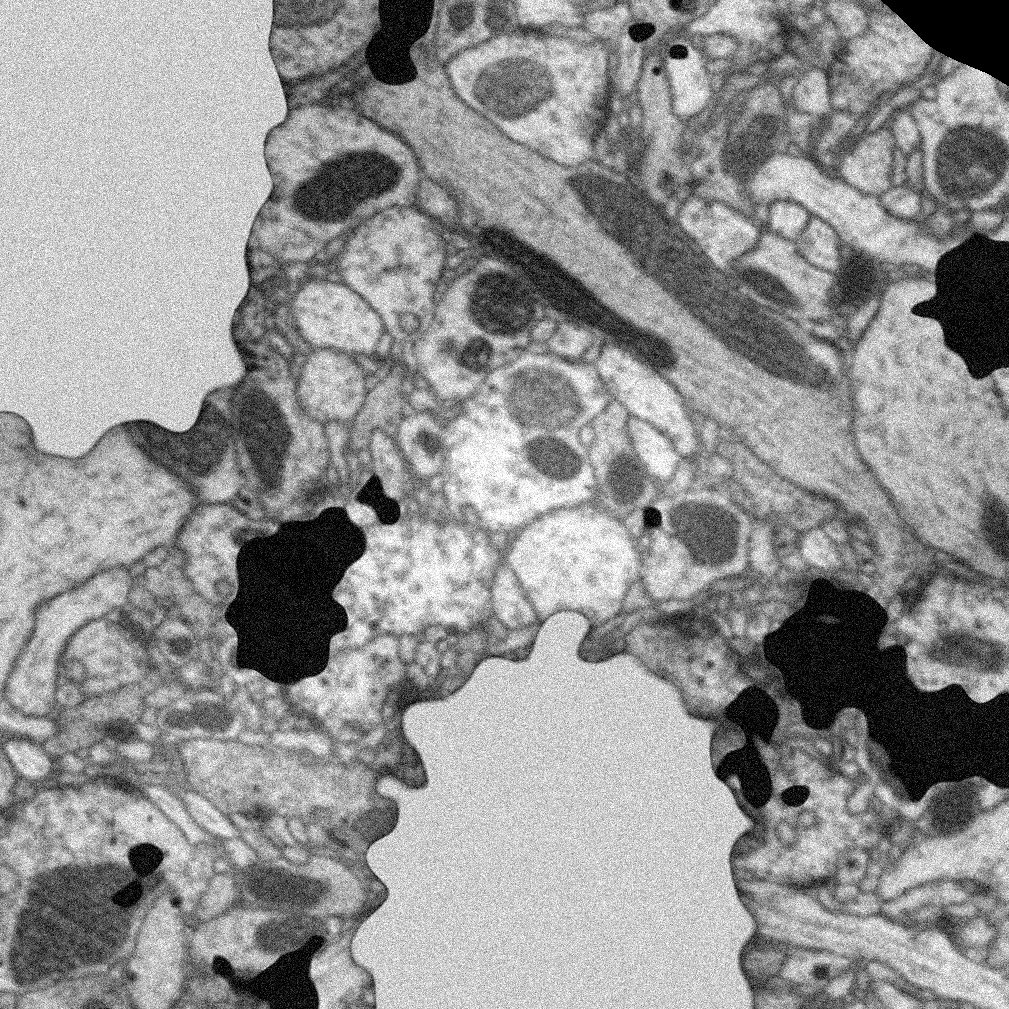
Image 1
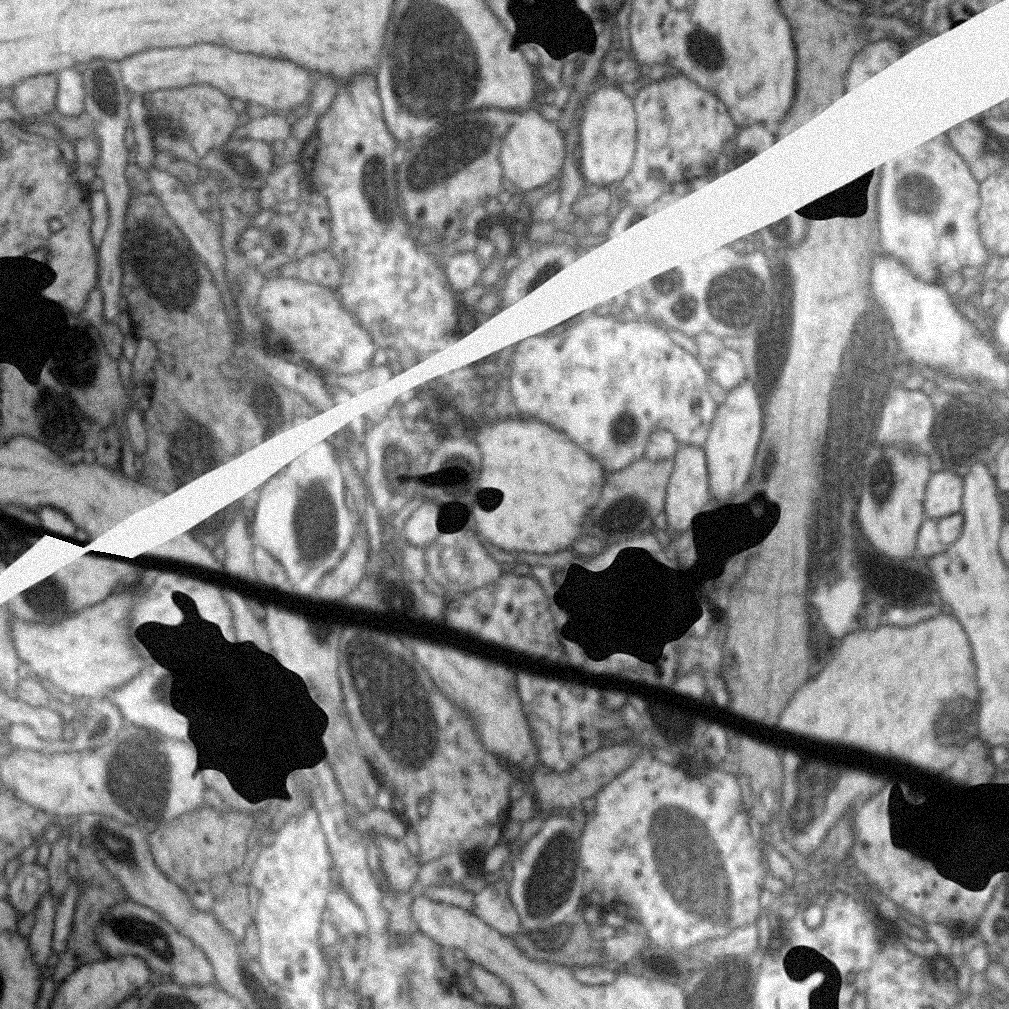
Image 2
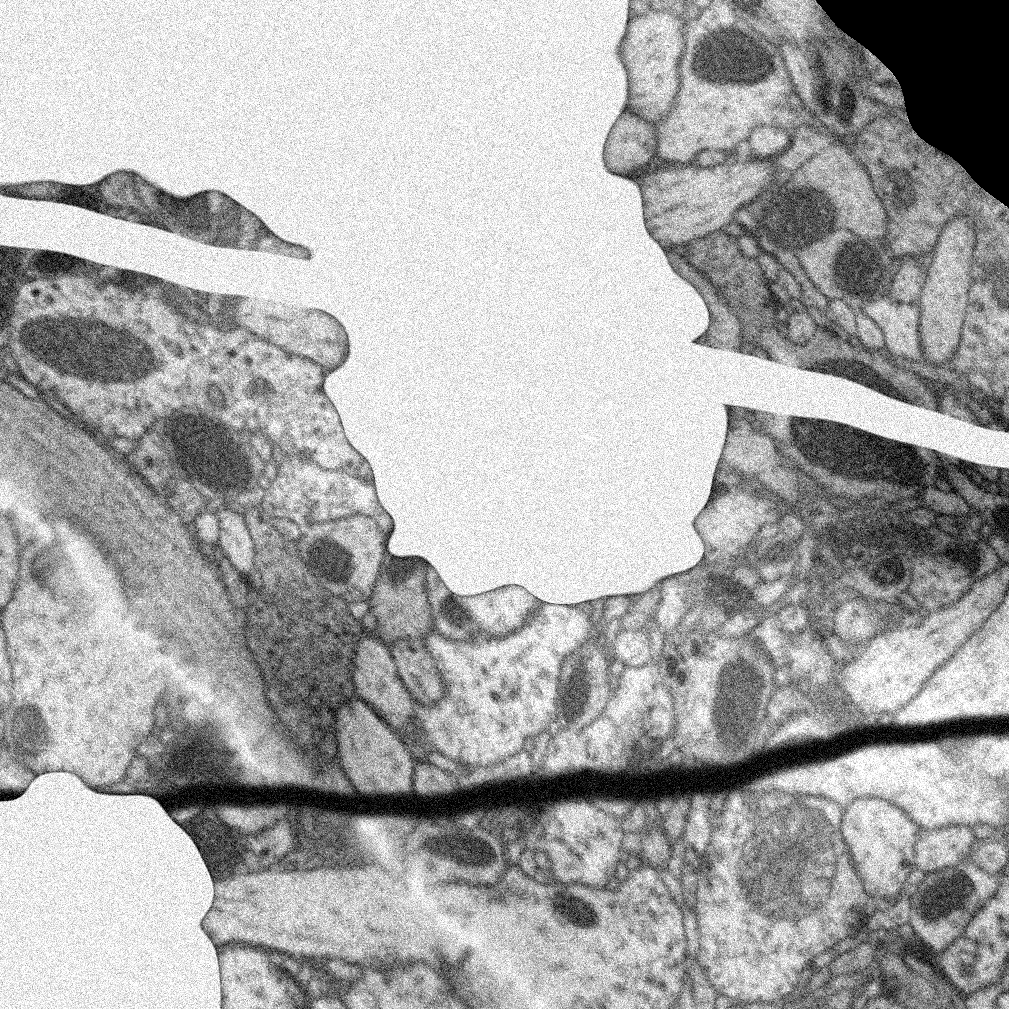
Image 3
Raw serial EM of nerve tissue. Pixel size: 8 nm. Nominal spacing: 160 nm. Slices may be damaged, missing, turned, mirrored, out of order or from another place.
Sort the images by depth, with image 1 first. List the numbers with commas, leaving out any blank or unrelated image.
1, 2, 3

